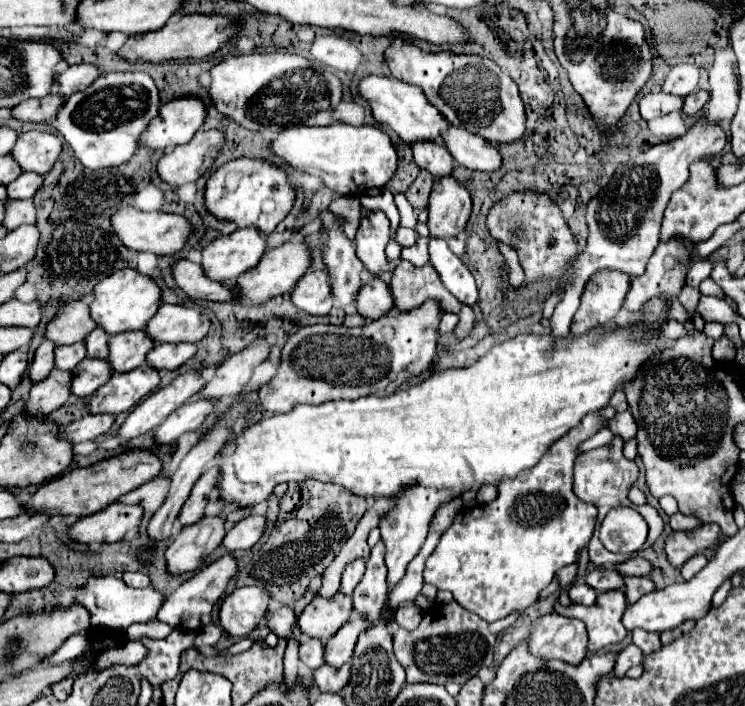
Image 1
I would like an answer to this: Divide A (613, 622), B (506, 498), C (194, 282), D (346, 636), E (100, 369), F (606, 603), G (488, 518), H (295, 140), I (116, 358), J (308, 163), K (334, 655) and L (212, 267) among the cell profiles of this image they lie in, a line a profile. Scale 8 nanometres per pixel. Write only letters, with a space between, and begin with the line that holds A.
A F
B G
C
D K
E
H J
I
L

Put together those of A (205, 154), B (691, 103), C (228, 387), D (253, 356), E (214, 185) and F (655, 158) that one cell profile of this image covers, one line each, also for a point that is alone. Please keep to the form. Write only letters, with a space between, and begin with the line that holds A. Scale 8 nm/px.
A
B
C D
E
F

